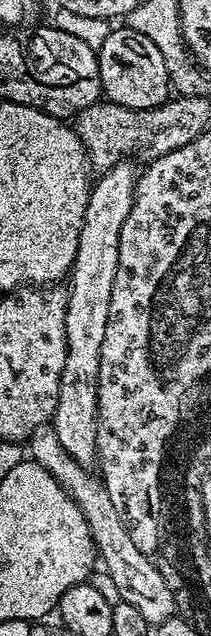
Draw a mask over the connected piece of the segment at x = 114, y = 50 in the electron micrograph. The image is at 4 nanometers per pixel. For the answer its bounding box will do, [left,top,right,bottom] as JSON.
[97,24,171,110]

